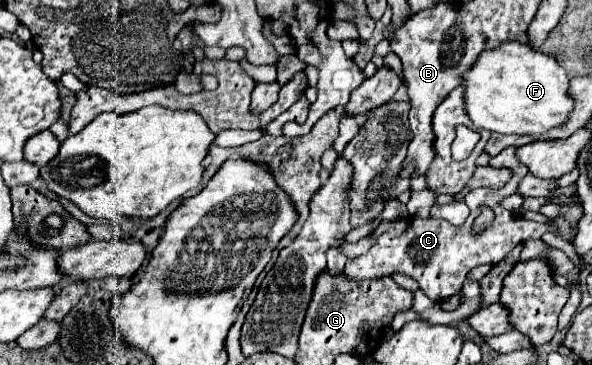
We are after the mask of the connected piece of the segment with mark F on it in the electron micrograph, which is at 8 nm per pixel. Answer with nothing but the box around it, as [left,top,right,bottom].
[462,42,574,134]

